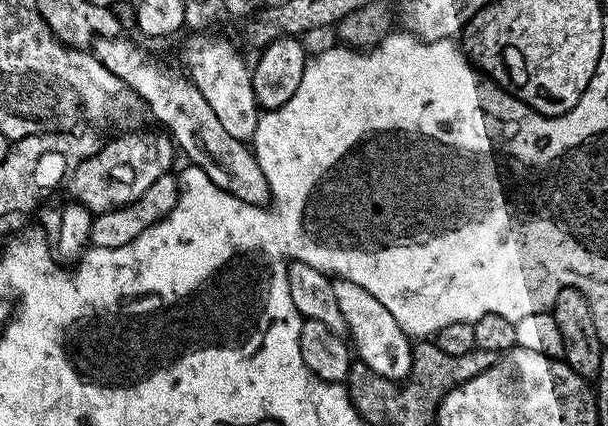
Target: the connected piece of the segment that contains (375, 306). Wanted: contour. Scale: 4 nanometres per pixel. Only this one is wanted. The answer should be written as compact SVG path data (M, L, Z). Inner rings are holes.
M345 280L334 282L336 304L340 304L340 312L344 314L346 328L352 341L352 350L357 361L364 363L369 370L376 372L381 378L389 382L401 383L409 378L412 360L414 359L414 346L411 335L405 334L392 312L372 296L360 284L352 284Z

